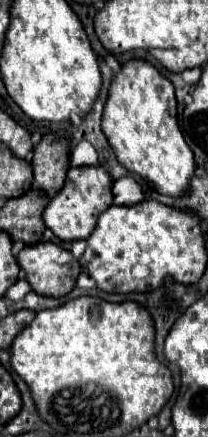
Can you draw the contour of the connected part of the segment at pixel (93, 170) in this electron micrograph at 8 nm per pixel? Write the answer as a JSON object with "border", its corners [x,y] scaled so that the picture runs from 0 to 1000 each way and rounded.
{"border":[[[490,378],[452,382],[346,382],[327,391],[308,432],[231,465],[212,483],[212,510],[231,524],[260,529],[260,538],[298,551],[365,551],[365,547],[423,547],[433,533],[462,519],[471,497],[538,469],[538,423],[548,410]]]}

